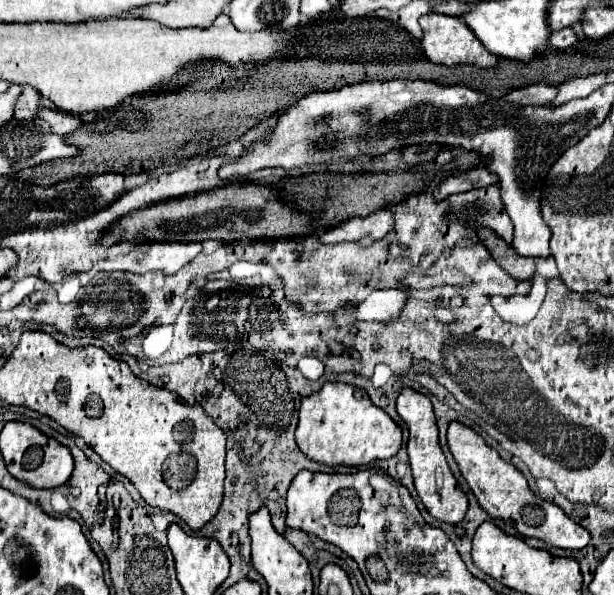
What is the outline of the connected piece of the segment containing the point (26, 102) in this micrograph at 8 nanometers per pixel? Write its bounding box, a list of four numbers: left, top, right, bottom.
[16,84,42,120]

